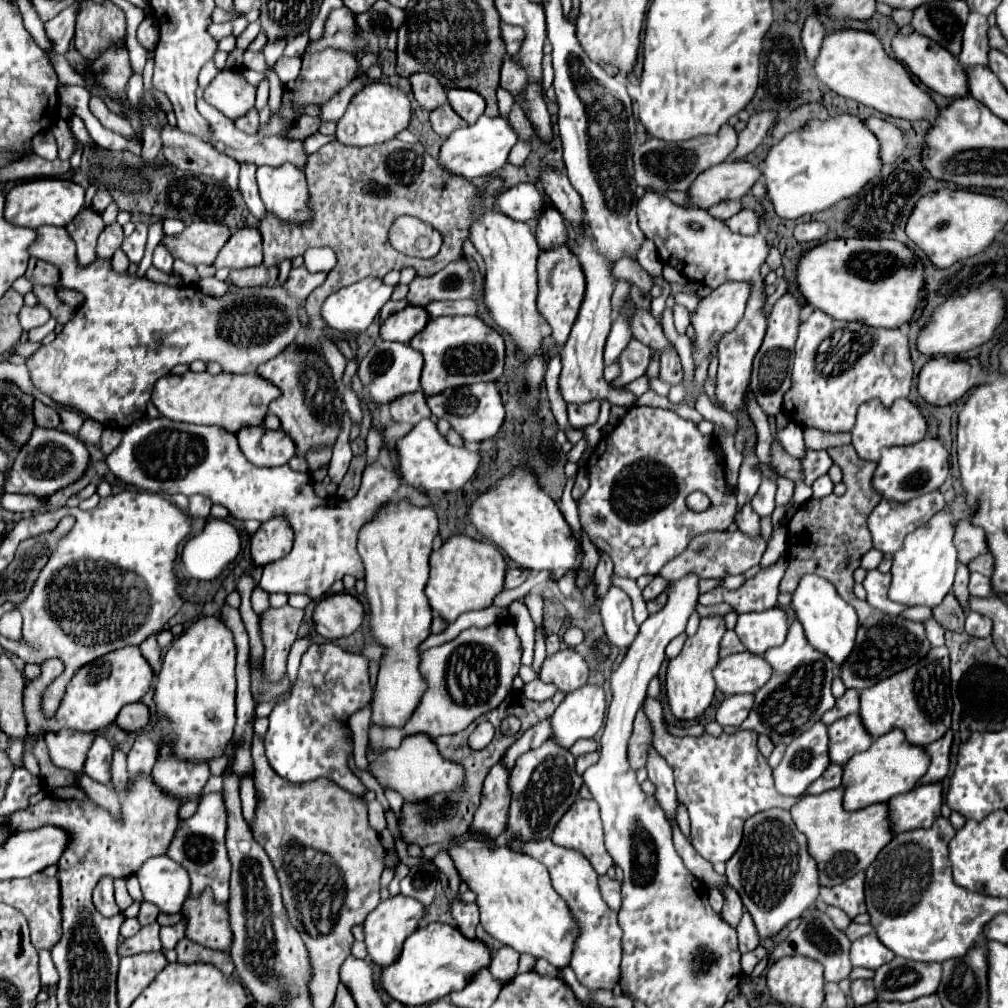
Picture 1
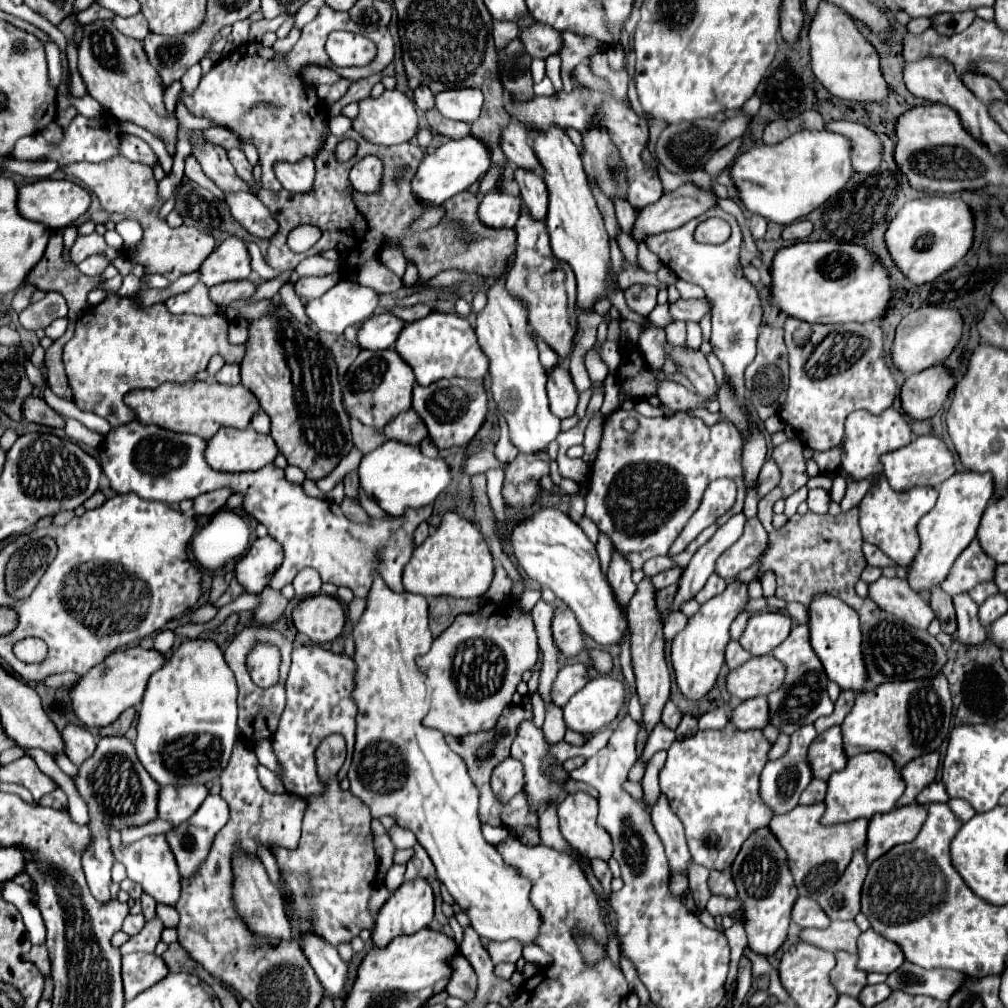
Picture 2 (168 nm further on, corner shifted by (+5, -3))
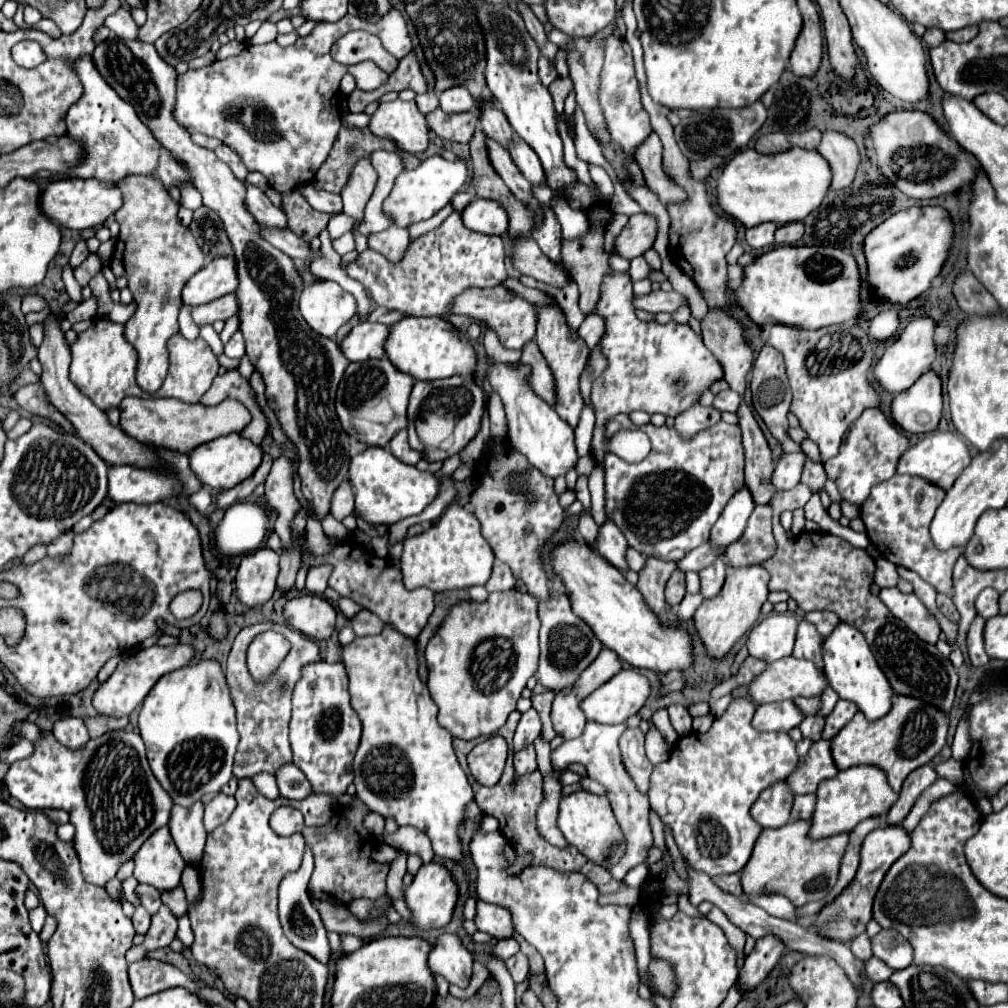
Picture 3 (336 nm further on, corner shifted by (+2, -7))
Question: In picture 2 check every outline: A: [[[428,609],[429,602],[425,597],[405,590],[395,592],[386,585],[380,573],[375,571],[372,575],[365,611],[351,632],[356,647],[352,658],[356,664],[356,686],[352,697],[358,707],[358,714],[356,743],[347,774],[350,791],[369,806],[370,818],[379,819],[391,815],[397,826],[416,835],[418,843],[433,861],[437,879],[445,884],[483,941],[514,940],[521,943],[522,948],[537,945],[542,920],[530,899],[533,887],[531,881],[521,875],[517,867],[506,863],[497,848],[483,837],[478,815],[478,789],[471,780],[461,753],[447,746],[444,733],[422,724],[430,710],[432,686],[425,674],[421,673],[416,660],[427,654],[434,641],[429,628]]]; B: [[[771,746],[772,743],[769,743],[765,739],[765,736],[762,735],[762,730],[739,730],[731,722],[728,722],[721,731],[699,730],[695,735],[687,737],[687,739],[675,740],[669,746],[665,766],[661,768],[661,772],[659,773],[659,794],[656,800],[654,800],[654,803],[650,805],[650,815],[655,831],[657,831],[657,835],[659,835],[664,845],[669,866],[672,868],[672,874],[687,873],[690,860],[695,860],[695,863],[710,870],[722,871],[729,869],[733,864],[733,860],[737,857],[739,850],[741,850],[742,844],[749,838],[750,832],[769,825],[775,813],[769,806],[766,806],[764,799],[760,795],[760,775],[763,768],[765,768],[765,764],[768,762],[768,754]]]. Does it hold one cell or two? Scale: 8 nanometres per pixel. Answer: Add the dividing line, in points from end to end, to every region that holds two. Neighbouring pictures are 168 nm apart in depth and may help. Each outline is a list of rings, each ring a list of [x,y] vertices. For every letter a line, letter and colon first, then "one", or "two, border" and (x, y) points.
A: one
B: two, border (659, 792), (662, 791), (664, 793), (668, 804), (682, 825), (688, 851), (692, 859)

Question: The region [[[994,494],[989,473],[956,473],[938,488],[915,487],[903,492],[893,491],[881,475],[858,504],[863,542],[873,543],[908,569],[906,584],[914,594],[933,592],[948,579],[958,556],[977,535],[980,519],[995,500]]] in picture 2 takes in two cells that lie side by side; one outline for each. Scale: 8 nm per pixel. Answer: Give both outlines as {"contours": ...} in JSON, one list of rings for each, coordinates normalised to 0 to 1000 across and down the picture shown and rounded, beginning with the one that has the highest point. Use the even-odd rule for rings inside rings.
{"contours":[[[[948,469],[931,483],[928,502],[910,521],[911,546],[900,563],[899,579],[907,589],[926,587],[940,574],[950,552],[969,531],[972,515],[982,498],[987,496],[986,490],[985,473],[981,469]]],[[[873,472],[869,480],[865,480],[854,499],[853,524],[856,538],[866,539],[878,551],[882,552],[892,562],[901,563],[901,560],[911,546],[910,521],[926,503],[931,495],[931,484],[908,483],[902,487],[886,487],[879,473]]]]}

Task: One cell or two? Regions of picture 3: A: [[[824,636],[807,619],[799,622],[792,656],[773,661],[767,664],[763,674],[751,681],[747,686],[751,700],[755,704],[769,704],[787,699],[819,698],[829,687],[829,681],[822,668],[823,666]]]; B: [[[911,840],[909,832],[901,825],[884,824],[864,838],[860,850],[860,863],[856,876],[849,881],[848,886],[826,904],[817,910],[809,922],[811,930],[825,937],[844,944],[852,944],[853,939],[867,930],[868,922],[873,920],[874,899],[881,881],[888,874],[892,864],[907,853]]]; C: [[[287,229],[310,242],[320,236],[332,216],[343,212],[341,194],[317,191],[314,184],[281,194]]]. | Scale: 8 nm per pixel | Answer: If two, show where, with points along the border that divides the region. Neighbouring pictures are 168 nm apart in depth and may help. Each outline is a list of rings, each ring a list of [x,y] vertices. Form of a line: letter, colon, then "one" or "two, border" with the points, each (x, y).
A: two, border (792, 656), (809, 659), (821, 667)
B: one
C: two, border (298, 189), (311, 206), (331, 216)

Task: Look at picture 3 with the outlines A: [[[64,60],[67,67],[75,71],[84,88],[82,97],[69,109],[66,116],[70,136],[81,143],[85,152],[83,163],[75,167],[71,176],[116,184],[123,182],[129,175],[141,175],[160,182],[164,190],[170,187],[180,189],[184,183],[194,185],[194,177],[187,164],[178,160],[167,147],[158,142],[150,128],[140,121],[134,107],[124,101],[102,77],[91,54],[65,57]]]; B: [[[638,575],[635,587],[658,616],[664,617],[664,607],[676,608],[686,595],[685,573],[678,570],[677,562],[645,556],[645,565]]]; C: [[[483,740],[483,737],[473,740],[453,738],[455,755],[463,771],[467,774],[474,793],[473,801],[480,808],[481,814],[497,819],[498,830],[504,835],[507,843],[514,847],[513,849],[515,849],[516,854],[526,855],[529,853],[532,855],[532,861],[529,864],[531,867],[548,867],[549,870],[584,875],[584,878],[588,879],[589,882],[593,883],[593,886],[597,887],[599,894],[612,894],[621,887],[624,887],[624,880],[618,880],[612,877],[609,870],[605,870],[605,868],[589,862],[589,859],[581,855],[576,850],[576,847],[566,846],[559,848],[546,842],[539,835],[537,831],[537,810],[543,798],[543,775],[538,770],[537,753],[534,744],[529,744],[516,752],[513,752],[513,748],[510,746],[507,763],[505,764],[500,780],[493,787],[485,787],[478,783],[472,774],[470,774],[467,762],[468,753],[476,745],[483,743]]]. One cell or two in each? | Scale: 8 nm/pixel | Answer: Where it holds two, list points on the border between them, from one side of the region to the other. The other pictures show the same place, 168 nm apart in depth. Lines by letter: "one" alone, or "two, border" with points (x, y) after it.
A: one
B: two, border (677, 568), (667, 579), (664, 587), (664, 599), (668, 606)
C: two, border (513, 752), (512, 763), (518, 776), (528, 771), (537, 770)

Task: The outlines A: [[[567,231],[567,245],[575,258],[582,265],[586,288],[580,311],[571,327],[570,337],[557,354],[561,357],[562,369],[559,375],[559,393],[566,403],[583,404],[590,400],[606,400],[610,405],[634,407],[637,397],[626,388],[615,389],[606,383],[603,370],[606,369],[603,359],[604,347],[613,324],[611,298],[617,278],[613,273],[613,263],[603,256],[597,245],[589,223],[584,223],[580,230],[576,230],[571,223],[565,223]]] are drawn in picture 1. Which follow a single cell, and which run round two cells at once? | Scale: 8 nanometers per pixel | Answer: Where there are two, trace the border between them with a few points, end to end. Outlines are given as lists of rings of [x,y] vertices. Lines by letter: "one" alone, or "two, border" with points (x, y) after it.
A: one

